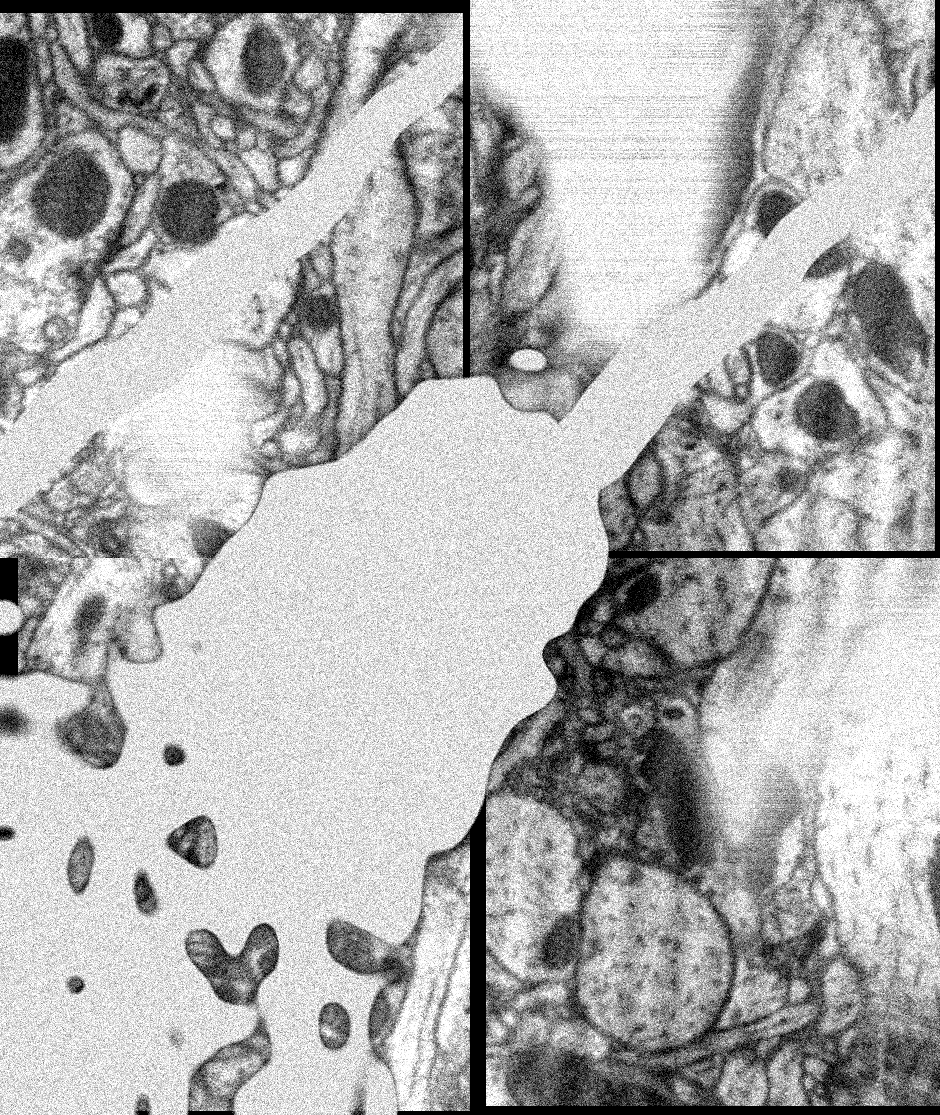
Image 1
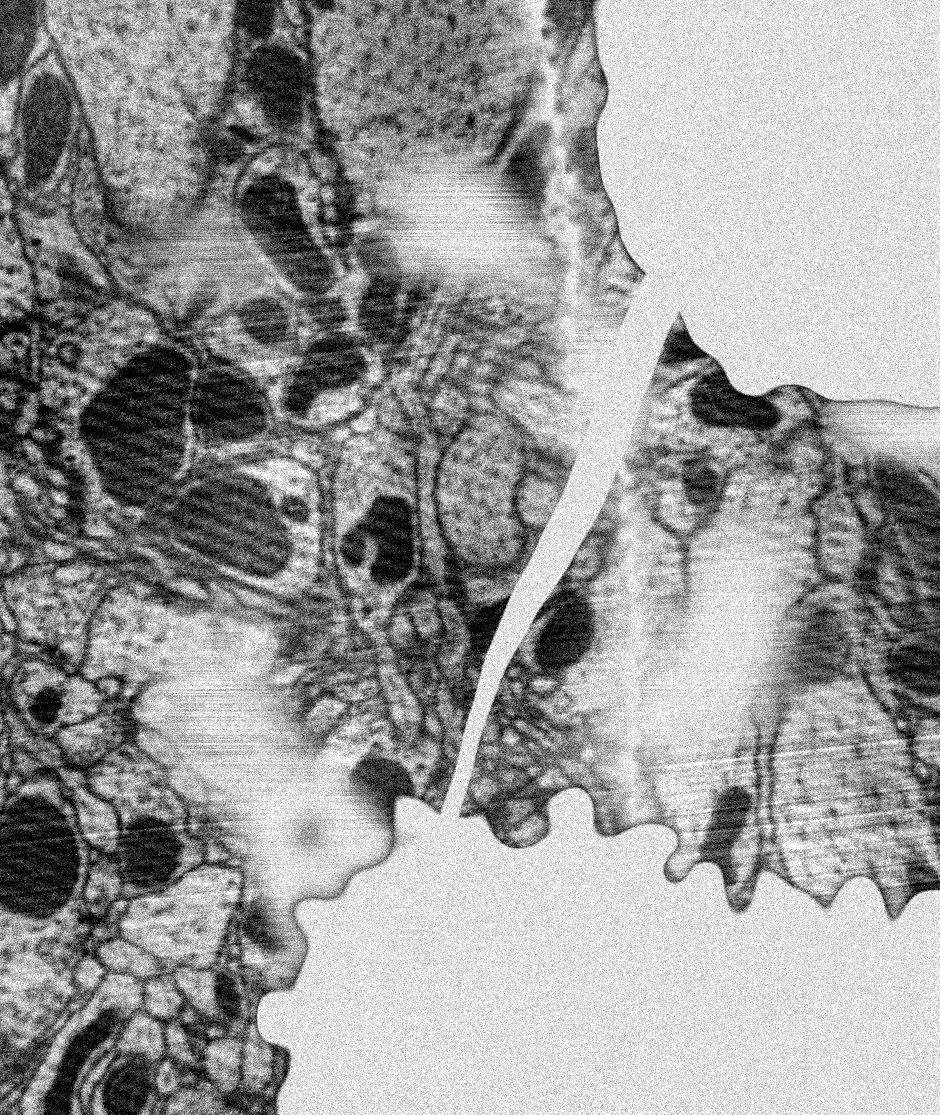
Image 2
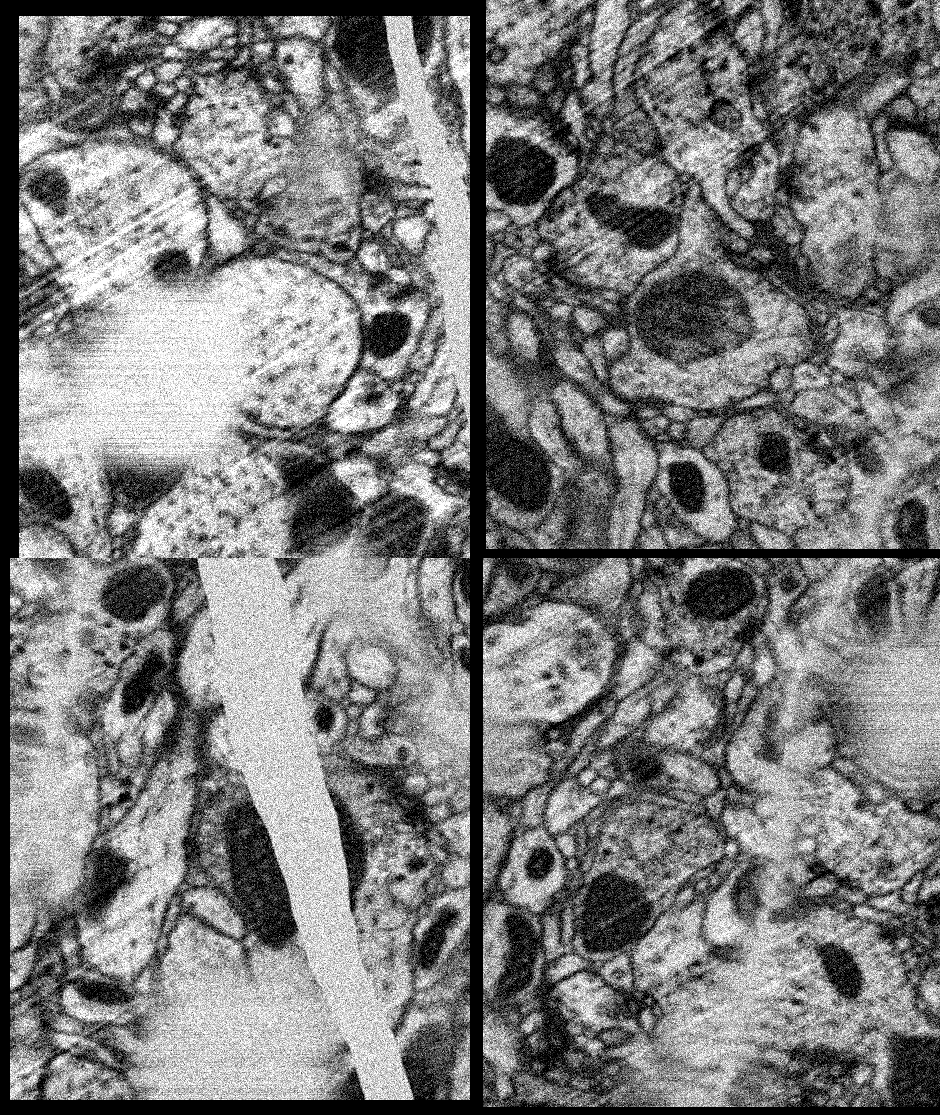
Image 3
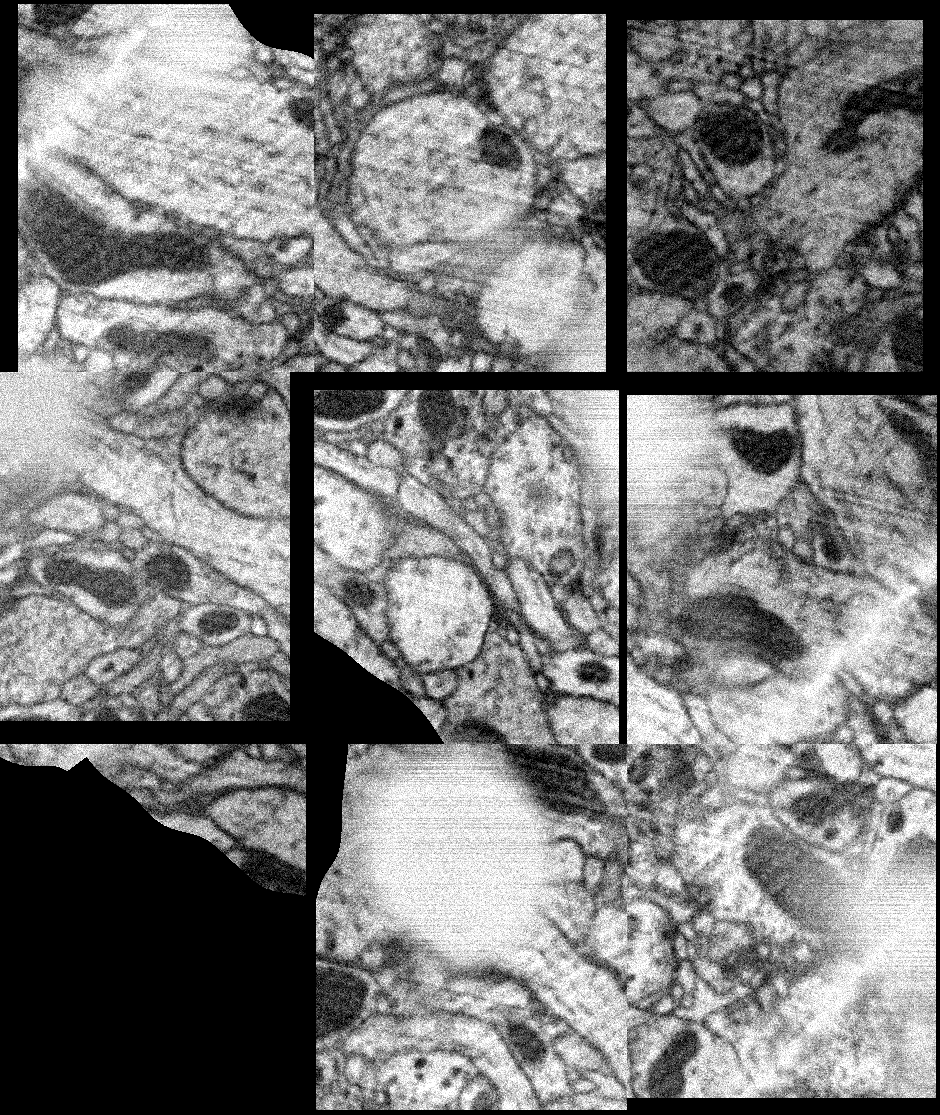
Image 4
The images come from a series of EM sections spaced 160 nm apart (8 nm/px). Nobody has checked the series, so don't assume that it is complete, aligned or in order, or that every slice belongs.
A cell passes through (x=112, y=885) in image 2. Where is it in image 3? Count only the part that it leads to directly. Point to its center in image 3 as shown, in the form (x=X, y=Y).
(x=785, y=584)

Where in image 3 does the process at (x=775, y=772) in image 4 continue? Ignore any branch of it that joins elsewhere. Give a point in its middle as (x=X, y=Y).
(x=915, y=156)

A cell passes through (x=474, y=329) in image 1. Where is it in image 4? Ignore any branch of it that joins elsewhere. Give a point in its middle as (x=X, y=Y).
(x=575, y=1050)

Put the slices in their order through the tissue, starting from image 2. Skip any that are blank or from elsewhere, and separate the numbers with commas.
2, 1, 4, 3

